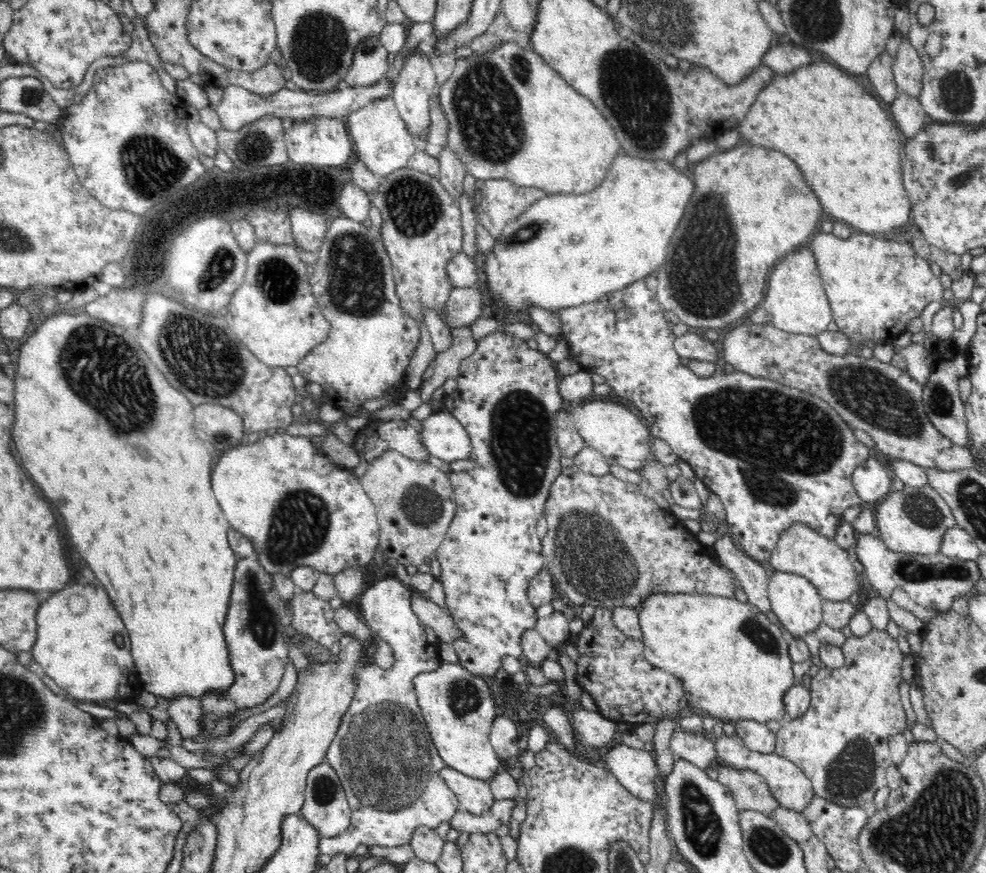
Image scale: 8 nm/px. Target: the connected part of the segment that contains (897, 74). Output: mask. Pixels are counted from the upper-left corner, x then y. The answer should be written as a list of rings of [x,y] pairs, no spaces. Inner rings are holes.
[[[906,36],[897,48],[892,71],[897,88],[918,99],[922,92],[922,76],[925,71],[918,51]]]

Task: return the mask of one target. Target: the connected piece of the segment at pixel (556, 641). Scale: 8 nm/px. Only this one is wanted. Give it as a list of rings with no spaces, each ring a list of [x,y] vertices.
[[[569,608],[563,611],[554,611],[548,618],[537,618],[535,629],[544,637],[550,652],[559,652],[564,642],[572,636],[568,622],[571,619]]]

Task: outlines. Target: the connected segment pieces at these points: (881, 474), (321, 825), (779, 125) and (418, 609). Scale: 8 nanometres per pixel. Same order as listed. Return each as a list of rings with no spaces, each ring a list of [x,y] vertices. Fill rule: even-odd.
[[[869,457],[852,472],[852,485],[864,503],[877,503],[890,494],[890,472],[884,464]]]
[[[323,761],[309,773],[304,796],[305,804],[302,816],[318,831],[320,839],[335,838],[350,826],[352,810],[346,798],[345,789],[338,774],[329,766],[328,762]]]
[[[813,60],[812,65],[801,67],[794,73],[774,74],[772,82],[756,96],[754,104],[748,108],[746,116],[740,120],[736,129],[743,141],[756,146],[777,150],[788,156],[790,160],[793,160],[802,171],[804,180],[809,184],[811,191],[819,198],[823,210],[828,212],[830,216],[837,218],[838,221],[852,226],[855,231],[869,235],[898,234],[900,230],[895,230],[894,228],[904,228],[910,222],[910,197],[908,197],[908,193],[906,193],[906,189],[904,188],[901,171],[902,150],[906,138],[891,118],[889,111],[884,110],[876,98],[864,91],[864,88],[858,82],[854,81],[854,75],[844,72],[829,62],[820,62],[820,60],[818,62],[817,60]]]
[[[414,592],[410,596],[410,605],[412,605],[412,611],[416,613],[416,617],[430,627],[441,642],[452,644],[454,640],[458,640],[462,636],[462,631],[454,623],[452,615],[430,599],[425,599]]]

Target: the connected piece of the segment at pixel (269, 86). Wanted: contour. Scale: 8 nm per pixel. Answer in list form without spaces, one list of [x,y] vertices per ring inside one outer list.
[[[269,59],[268,64],[264,64],[263,68],[256,70],[254,74],[236,74],[234,78],[228,78],[228,85],[244,86],[252,93],[270,96],[282,90],[286,81],[283,72]]]

